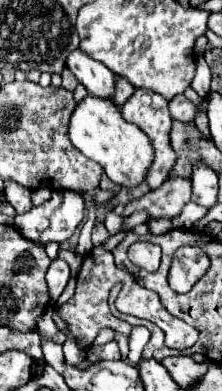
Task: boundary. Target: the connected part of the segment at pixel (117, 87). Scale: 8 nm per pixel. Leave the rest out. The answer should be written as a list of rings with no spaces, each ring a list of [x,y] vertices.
[[[114,75],[114,95],[112,95],[112,101],[116,105],[122,105],[126,101],[126,97],[130,97],[132,93],[134,93],[134,87],[130,85],[130,81],[120,77],[120,75]]]

